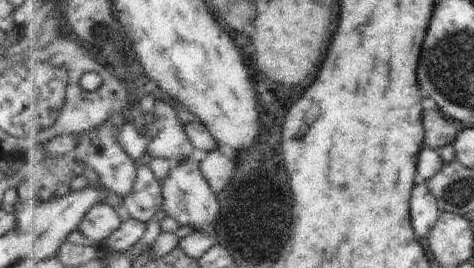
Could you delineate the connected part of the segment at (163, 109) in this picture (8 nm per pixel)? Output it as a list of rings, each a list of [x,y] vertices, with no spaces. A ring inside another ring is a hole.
[[[158,101],[155,124],[160,126],[159,134],[146,148],[151,158],[167,158],[172,165],[180,165],[195,154],[195,143],[187,134],[186,124],[181,120],[177,107]]]

